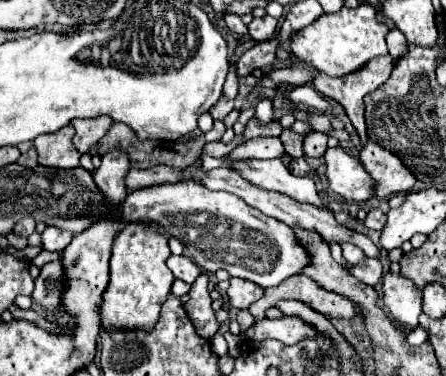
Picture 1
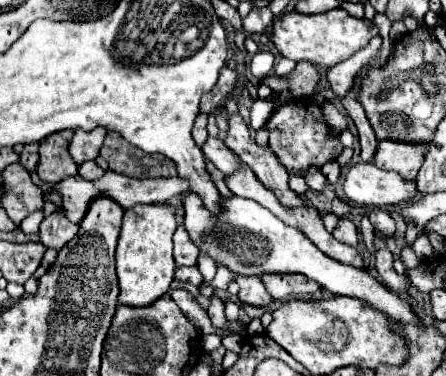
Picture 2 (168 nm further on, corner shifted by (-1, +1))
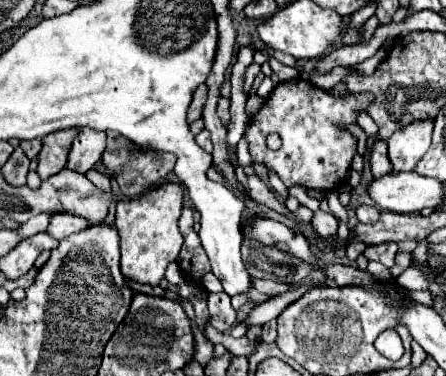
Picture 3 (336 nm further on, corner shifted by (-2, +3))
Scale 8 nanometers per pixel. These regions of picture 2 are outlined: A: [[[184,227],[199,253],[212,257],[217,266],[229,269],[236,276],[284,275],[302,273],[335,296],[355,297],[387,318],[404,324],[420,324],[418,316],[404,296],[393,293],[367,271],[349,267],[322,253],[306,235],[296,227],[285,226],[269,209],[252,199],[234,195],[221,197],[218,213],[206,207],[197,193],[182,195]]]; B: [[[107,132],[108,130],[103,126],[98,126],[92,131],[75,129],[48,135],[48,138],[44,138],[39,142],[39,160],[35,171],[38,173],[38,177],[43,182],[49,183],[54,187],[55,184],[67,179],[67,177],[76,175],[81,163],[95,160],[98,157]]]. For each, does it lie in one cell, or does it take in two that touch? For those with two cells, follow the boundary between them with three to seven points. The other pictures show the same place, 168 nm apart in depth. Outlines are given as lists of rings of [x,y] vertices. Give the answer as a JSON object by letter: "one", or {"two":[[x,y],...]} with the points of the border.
{"A":"one","B":{"two":[[75,130],[68,144],[68,152],[78,166]]}}

